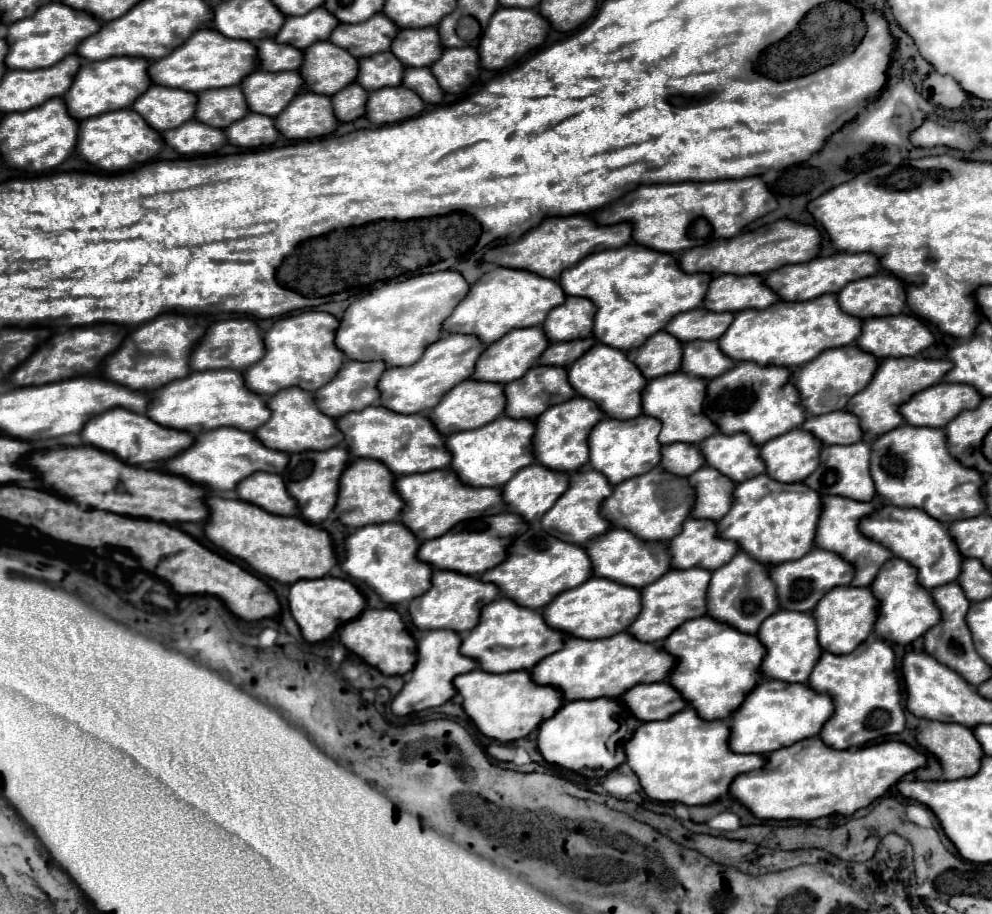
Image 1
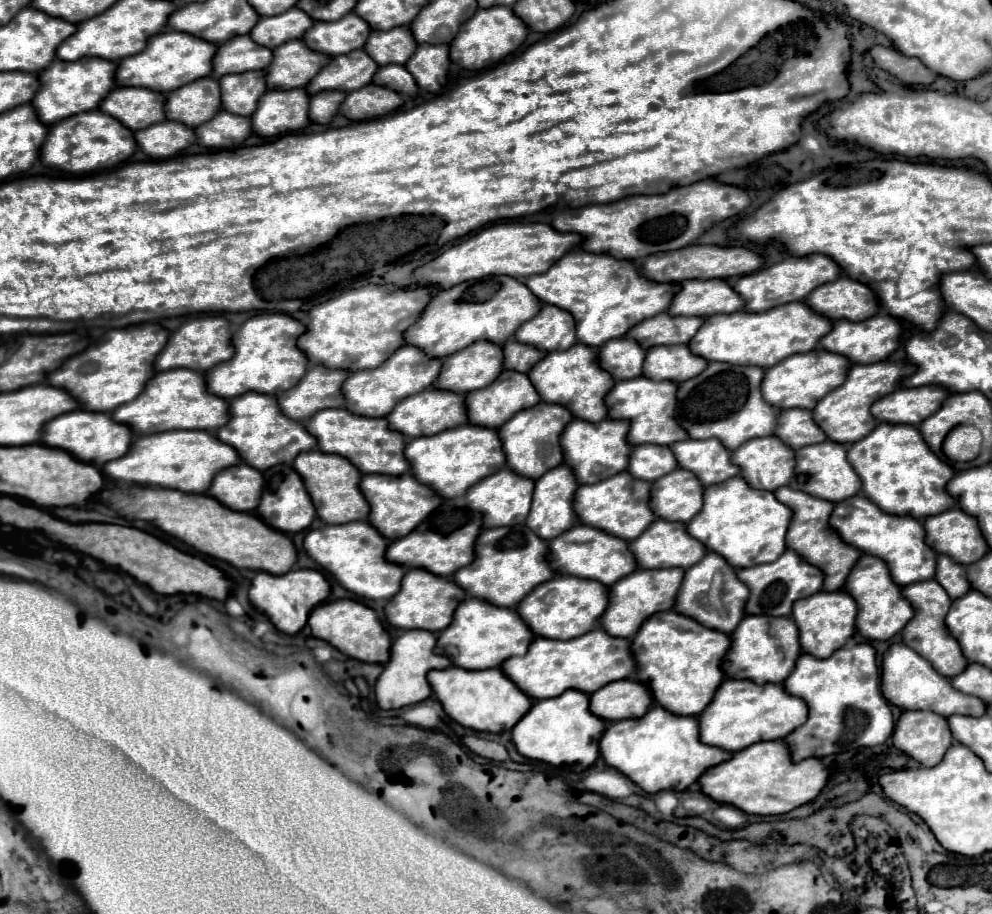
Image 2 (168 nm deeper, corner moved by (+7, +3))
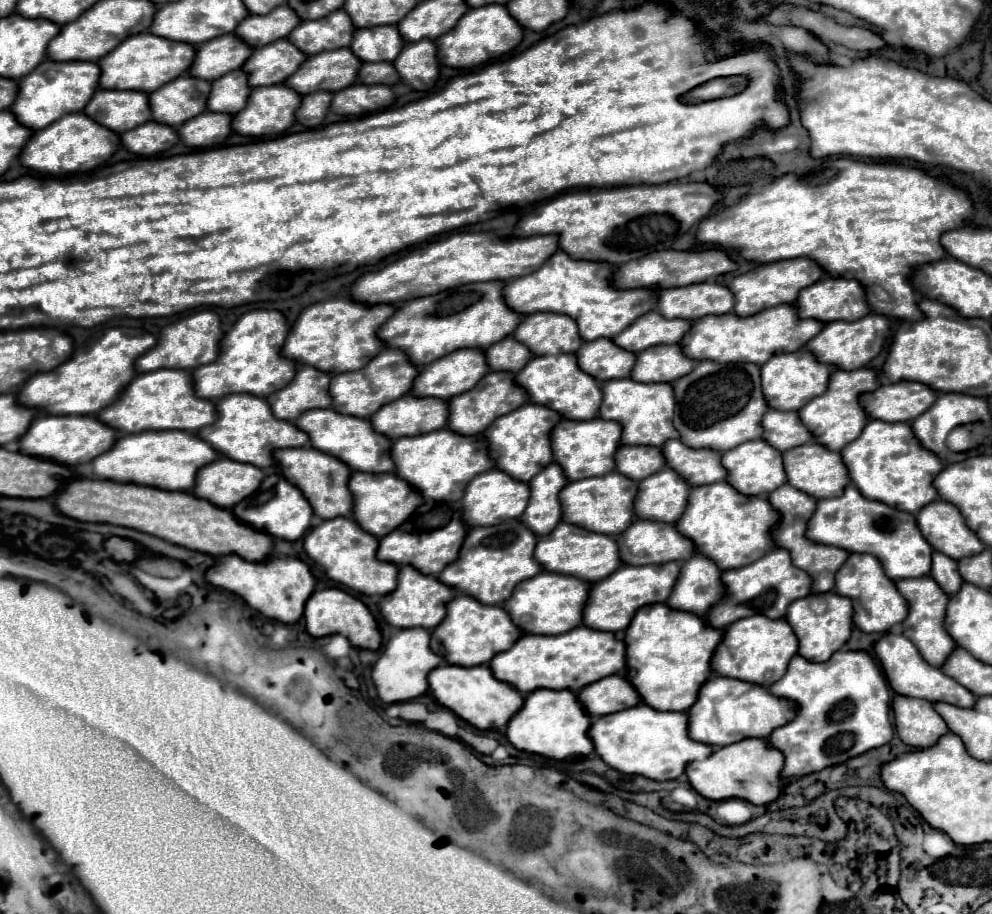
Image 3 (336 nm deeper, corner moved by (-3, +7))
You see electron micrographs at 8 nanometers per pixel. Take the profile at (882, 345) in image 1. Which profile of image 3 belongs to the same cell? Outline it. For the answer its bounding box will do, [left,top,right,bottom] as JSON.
[806,313,890,371]

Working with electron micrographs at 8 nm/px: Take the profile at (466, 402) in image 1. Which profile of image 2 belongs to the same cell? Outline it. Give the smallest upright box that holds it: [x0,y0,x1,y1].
[386,389,466,437]

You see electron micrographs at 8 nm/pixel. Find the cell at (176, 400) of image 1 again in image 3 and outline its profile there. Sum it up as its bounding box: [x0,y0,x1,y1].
[98,369,216,435]

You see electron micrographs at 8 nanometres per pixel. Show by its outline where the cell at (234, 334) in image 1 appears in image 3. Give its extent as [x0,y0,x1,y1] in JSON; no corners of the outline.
[136,311,224,371]

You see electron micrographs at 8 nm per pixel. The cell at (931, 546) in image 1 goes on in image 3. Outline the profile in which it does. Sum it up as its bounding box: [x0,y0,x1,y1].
[808,485,932,581]

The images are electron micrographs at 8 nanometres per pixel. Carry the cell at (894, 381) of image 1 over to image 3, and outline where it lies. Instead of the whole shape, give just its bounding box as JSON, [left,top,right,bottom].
[798,367,880,451]

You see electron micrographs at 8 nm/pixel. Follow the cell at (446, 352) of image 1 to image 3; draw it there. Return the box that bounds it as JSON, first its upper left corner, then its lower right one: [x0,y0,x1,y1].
[330,349,418,417]

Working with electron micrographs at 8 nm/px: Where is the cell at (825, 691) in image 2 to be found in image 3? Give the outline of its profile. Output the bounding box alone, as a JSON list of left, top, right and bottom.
[768,649,894,779]

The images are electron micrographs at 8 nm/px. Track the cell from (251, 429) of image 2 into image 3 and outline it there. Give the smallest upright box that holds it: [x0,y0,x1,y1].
[198,395,310,469]

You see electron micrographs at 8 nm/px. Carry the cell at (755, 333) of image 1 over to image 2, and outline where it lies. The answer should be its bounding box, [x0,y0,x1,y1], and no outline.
[688,301,832,369]

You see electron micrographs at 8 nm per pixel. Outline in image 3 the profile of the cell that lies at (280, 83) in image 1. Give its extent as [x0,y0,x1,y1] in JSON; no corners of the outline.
[208,69,252,115]

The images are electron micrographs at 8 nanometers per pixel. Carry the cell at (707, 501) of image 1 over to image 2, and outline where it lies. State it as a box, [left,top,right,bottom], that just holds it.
[650,469,702,521]

